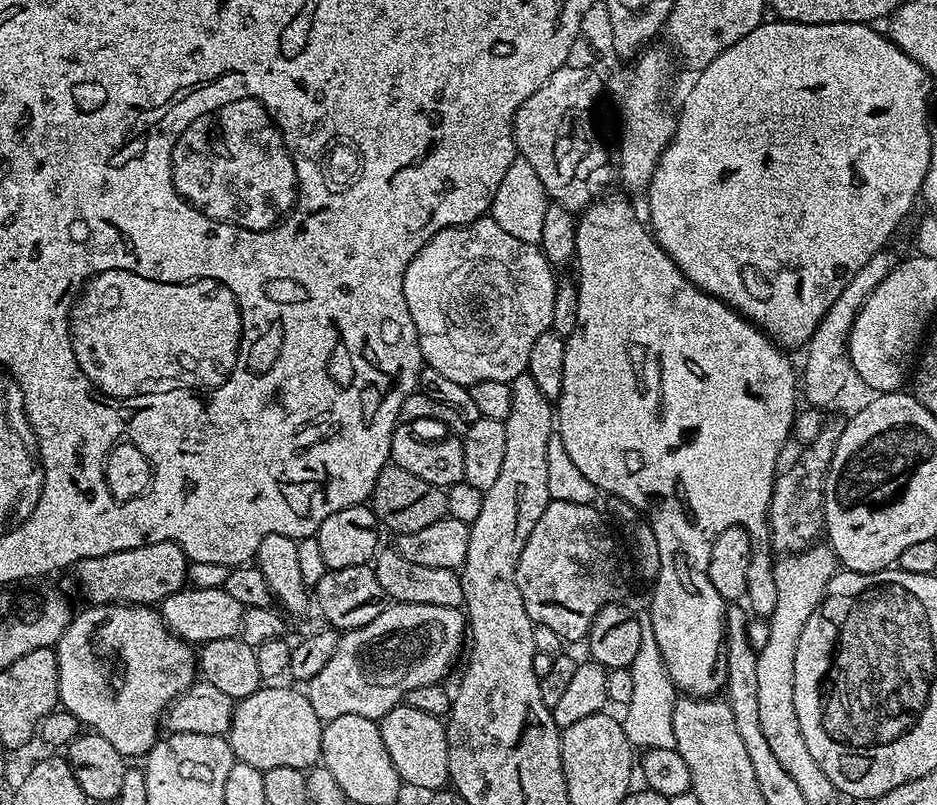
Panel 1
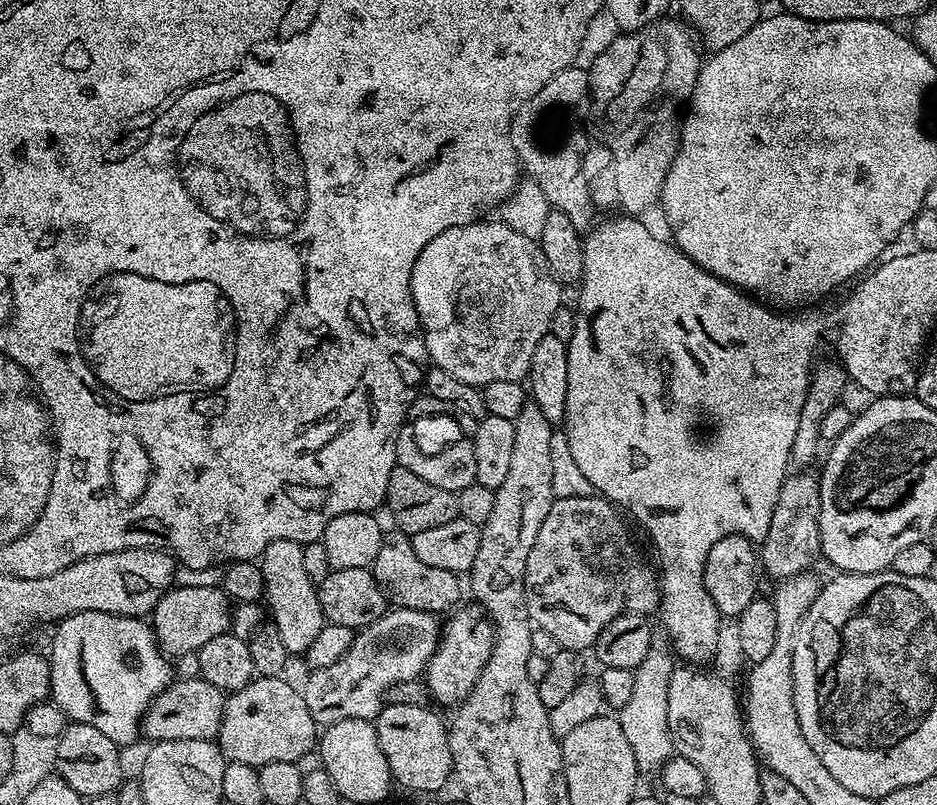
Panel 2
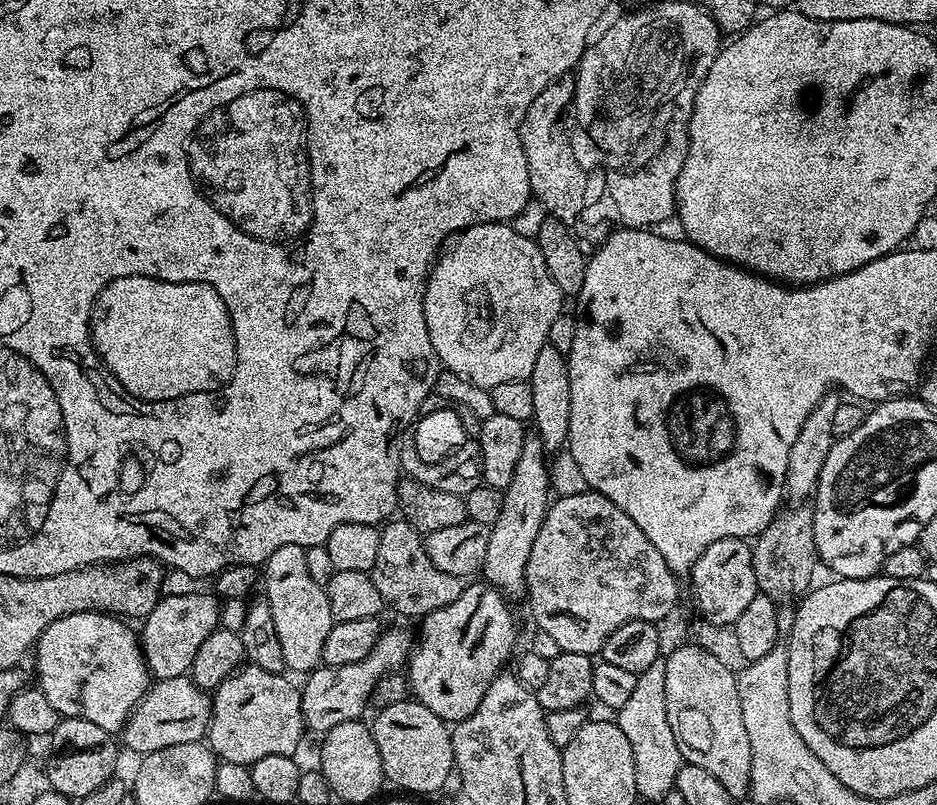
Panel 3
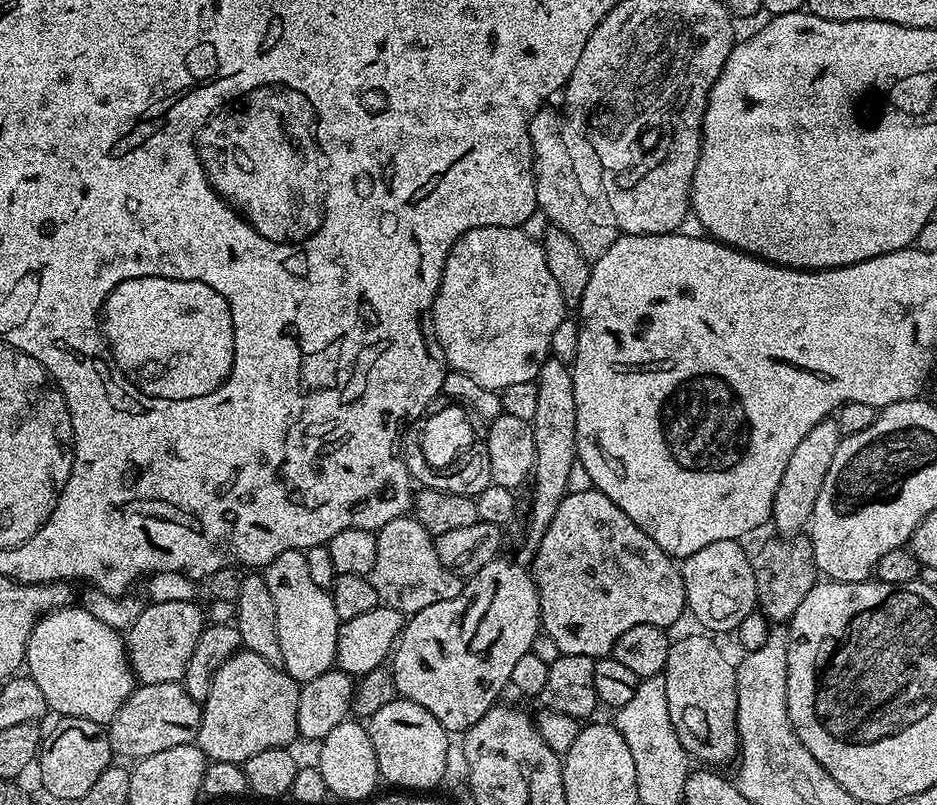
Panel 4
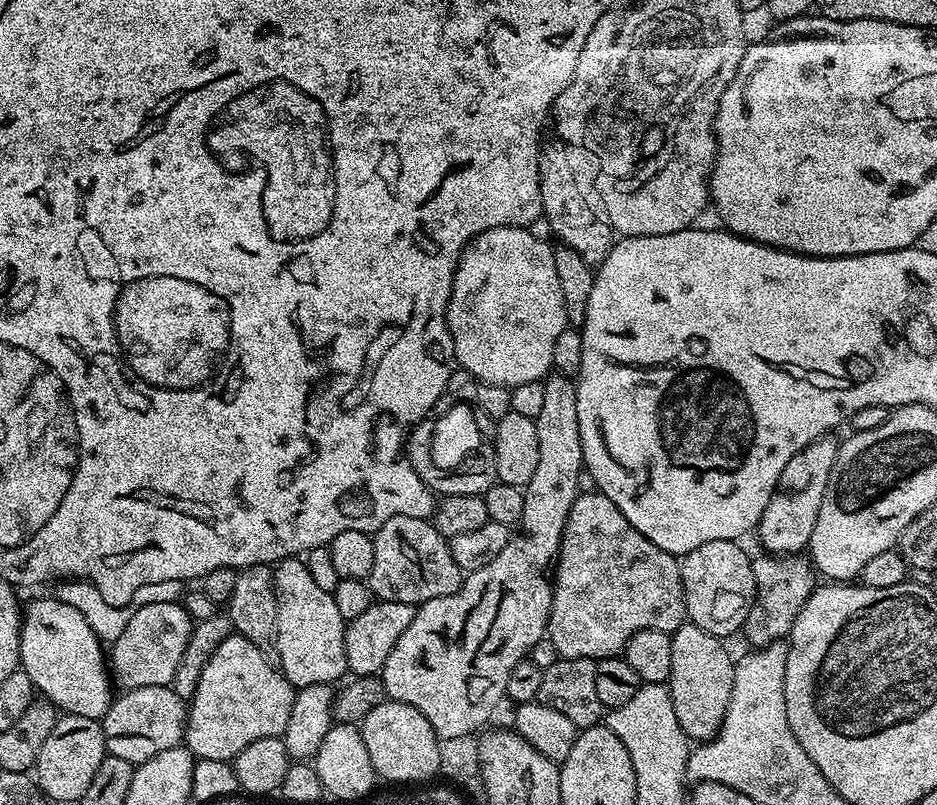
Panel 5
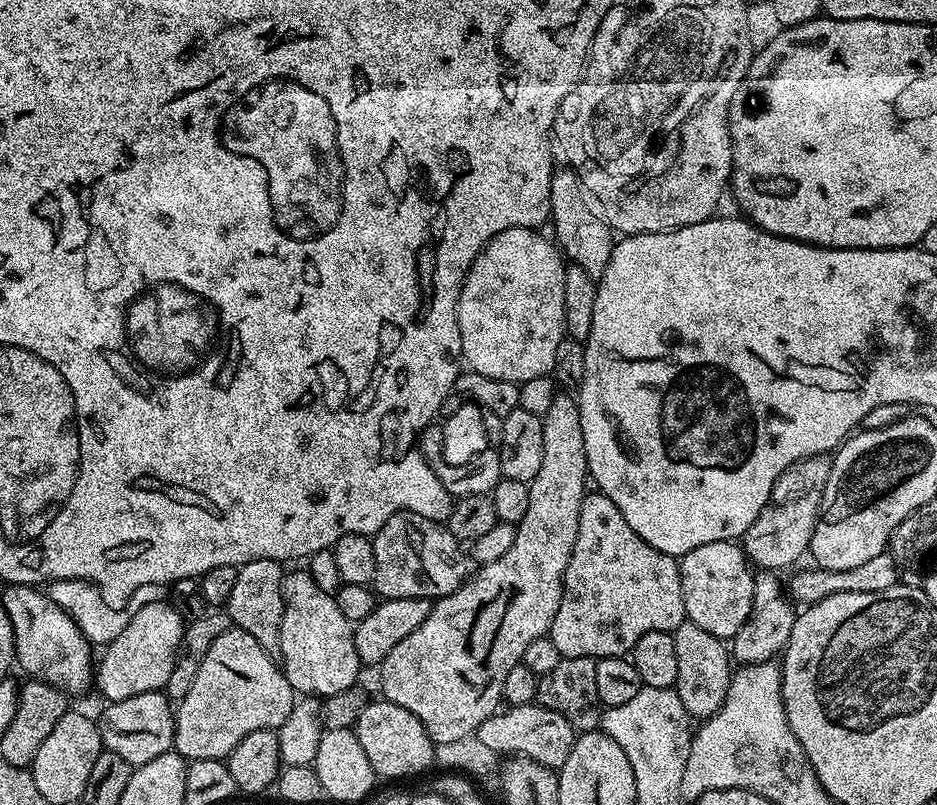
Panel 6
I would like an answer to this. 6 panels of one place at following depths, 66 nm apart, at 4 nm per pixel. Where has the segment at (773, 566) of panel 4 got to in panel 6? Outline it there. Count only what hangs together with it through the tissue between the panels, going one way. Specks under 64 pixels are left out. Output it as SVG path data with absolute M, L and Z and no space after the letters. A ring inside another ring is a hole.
M760 570L753 575L754 598L746 622L730 640L730 656L737 665L757 664L776 660L790 642L790 630L794 630L798 612L793 601L786 595L786 588L780 585L775 571ZM785 596L785 597L784 597ZM793 608L793 609L792 609Z

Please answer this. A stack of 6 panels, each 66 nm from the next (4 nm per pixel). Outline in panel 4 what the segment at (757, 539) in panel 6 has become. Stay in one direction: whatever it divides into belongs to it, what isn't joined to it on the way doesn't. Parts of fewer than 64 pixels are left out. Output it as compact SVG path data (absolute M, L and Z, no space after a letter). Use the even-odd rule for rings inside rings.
M835 419L822 421L790 454L790 462L786 462L786 470L782 470L782 482L778 482L778 490L772 503L771 527L776 527L780 534L800 534L809 527L814 510L814 502L818 502L818 490L822 490L822 482L826 482L826 470L830 470L830 462L834 462L834 454L838 450L842 437L840 427Z

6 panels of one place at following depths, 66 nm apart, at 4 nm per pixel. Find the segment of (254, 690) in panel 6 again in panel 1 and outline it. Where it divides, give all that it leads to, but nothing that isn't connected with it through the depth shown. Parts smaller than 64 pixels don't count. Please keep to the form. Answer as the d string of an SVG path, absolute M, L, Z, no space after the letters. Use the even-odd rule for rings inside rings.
M261 686L254 694L235 701L226 733L233 757L263 773L277 766L307 770L319 765L324 724L301 689L276 687L280 686Z

